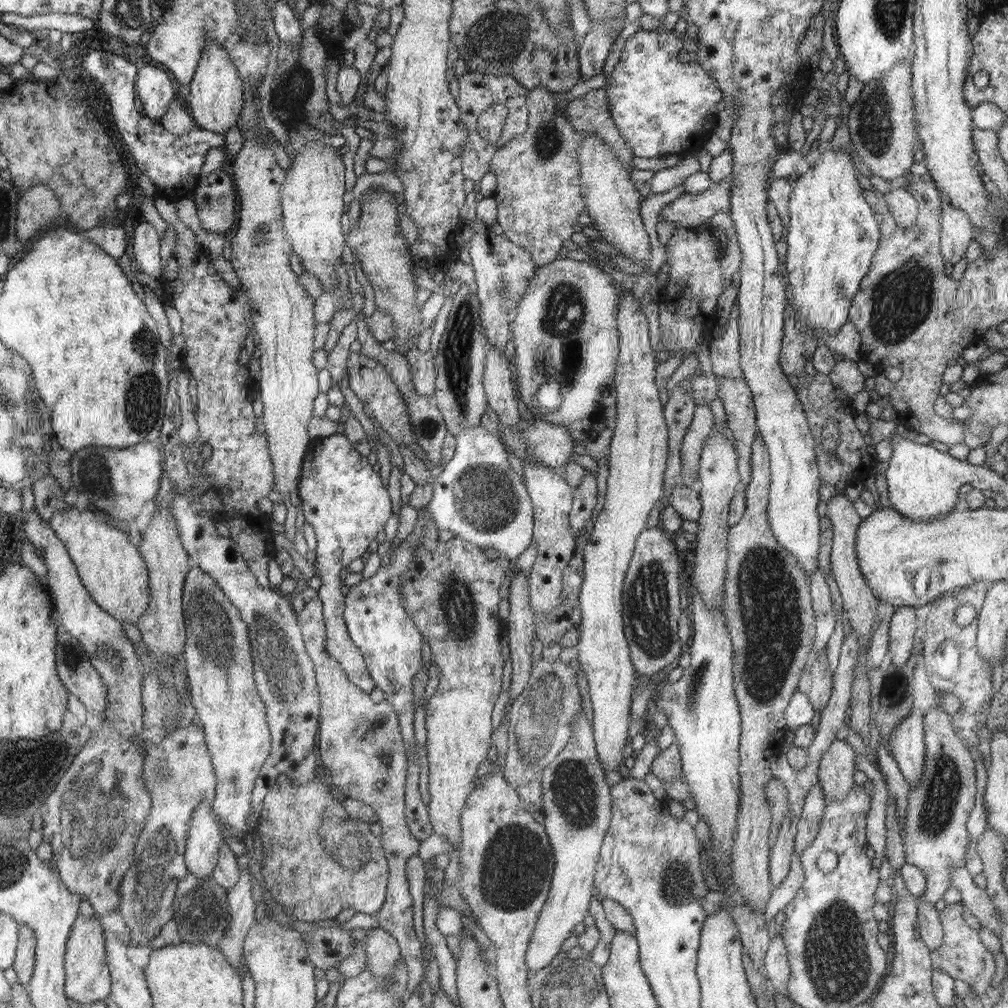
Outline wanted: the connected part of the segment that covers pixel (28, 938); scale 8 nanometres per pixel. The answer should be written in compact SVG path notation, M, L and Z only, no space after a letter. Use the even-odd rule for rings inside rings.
M20 926L19 946L16 949L14 970L17 972L18 981L28 986L35 972L36 948L38 948L38 936L29 928Z

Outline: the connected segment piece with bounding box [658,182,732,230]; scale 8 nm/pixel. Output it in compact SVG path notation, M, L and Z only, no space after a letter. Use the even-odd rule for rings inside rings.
M713 183L703 194L683 194L670 202L658 215L659 222L675 223L676 229L696 230L718 212L728 213L731 197L731 184Z

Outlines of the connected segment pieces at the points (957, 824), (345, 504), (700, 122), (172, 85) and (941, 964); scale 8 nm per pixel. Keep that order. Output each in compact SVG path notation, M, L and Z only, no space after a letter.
M934 704L923 720L926 729L924 773L919 784L909 788L908 811L901 826L905 862L919 868L927 878L924 895L918 898L933 905L952 886L952 868L966 866L966 850L970 844L966 822L977 794L972 750L956 735L950 719L950 714Z
M341 431L332 436L322 439L314 439L312 450L304 458L302 476L299 480L299 488L296 490L295 499L302 506L304 520L311 524L317 536L316 551L316 574L320 577L320 588L318 588L318 598L323 602L323 617L326 619L327 632L327 651L330 652L332 659L335 659L343 666L351 682L359 687L360 690L366 691L369 695L376 686L371 678L370 670L366 664L366 658L355 646L354 640L351 639L350 632L347 630L346 619L343 617L346 609L346 596L342 594L340 572L344 566L360 558L368 544L378 536L380 530L384 530L384 524L392 514L392 502L388 496L386 486L382 484L382 477L374 474L374 468L368 464L369 459L352 447L347 435Z
M664 26L656 30L639 30L625 42L620 59L610 72L608 85L604 86L608 92L607 104L614 124L619 128L624 140L631 146L636 157L666 158L672 154L679 156L692 155L699 152L706 140L706 136L716 126L716 110L722 102L722 91L716 81L699 62L680 62L680 50L697 52L698 44L684 46L684 36L676 36Z
M144 66L137 72L135 89L140 106L154 121L161 121L170 101L176 96L178 81L166 70L156 66Z
M961 902L946 905L939 912L939 919L943 928L943 940L938 949L930 952L930 961L933 970L942 969L954 980L963 980L969 984L975 994L981 995L992 986L992 978L996 972L994 954L986 950L982 941L979 940L977 930L971 929L964 920Z

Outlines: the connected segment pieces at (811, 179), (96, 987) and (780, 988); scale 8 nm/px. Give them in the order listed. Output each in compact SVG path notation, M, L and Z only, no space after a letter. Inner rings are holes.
M827 150L820 153L816 162L812 164L809 170L806 170L804 174L800 175L798 180L792 182L793 190L789 197L789 224L788 234L786 234L786 243L788 248L786 252L786 262L784 263L785 272L788 273L788 291L789 291L789 306L793 306L795 310L796 321L800 319L800 325L808 327L814 331L814 337L821 337L824 333L838 333L840 328L843 328L844 324L847 324L850 320L850 309L852 302L854 302L855 295L859 292L860 283L862 278L866 276L866 273L870 270L870 263L872 257L878 249L879 242L882 240L882 229L879 227L876 215L872 206L867 202L867 198L862 194L862 186L858 186L858 172L856 172L856 166L852 162L852 156L848 151L836 151Z
M76 918L66 952L66 993L81 1005L88 1007L94 1002L104 1000L110 994L110 970L106 964L106 942L101 919Z
M778 929L778 935L771 939L766 956L763 958L764 967L767 973L767 979L772 981L776 993L782 993L789 996L788 979L790 979L790 966L788 964L787 947L784 946L784 937L781 936L782 929Z

